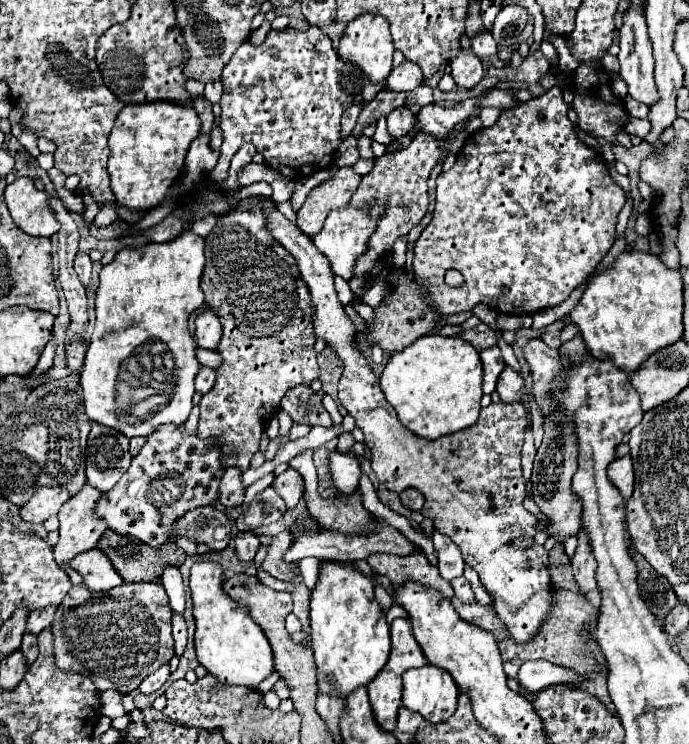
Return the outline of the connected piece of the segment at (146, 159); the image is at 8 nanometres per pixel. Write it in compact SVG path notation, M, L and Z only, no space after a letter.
M164 100L126 104L108 134L108 174L116 200L130 210L148 210L158 206L168 192L168 186L172 186L172 182L182 174L188 146L198 134L200 118L192 106Z

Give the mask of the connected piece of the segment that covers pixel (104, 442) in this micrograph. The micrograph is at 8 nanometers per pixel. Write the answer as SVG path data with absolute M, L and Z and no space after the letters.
M92 422L86 448L86 476L88 484L100 492L108 492L128 470L132 456L128 452L128 438L102 424Z

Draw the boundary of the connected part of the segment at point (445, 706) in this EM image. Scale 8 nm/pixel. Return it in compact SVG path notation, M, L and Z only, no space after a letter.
M432 664L412 668L404 672L404 694L402 704L418 712L424 720L438 724L450 718L456 710L458 688L446 670Z

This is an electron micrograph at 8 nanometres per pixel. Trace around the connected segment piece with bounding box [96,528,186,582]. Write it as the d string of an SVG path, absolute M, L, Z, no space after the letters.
M110 528L102 534L96 548L102 550L110 558L112 566L116 568L116 572L122 576L124 582L152 582L152 580L158 580L166 566L180 566L186 558L186 552L182 548L178 548L172 540L164 542L160 548L152 548L152 546L132 538L132 536L112 532Z

